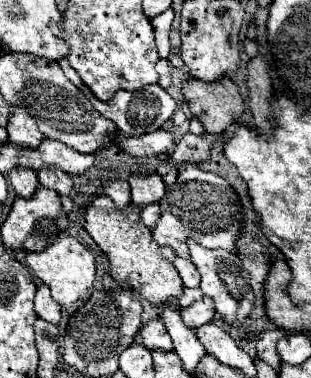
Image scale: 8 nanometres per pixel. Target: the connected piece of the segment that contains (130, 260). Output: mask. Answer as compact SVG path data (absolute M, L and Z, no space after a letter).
M99 192L97 196L91 198L91 204L87 206L85 216L81 220L81 226L107 256L111 276L119 288L135 290L153 306L163 306L167 300L179 298L183 294L183 284L179 280L179 274L175 272L175 266L171 264L175 252L169 246L155 244L151 230L141 222L139 206L129 204L125 208L117 208L107 194Z

